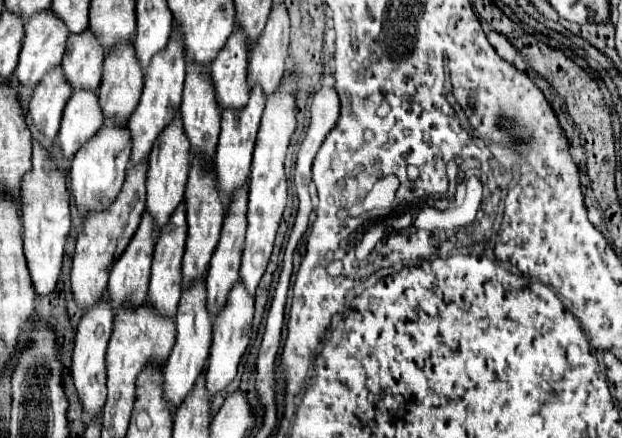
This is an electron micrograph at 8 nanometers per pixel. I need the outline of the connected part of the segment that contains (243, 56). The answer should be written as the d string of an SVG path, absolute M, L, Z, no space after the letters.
M235 33L225 43L225 51L213 61L211 81L217 97L217 105L221 111L225 109L243 109L249 99L249 89L245 87L245 71L247 71L247 55L245 43L241 43L241 35Z

